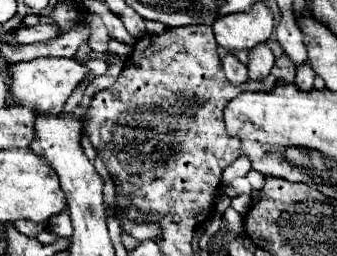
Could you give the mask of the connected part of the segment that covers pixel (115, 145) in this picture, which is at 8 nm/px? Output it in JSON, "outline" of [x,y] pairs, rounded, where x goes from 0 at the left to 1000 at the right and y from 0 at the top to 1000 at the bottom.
{"outline":[[[564,98],[493,113],[475,137],[433,137],[404,160],[404,191],[362,270],[350,324],[297,355],[255,441],[249,520],[267,527],[279,582],[303,613],[320,676],[344,699],[356,746],[368,746],[386,793],[433,832],[528,840],[540,871],[605,871],[641,801],[641,754],[659,723],[659,668],[718,605],[706,535],[682,535],[665,488],[665,418],[682,387],[724,355],[801,355],[825,316],[872,316],[878,270],[849,215],[819,230],[807,285],[789,316],[730,316],[718,332],[682,332],[665,301],[665,270],[647,215],[647,176],[617,98]]]}

